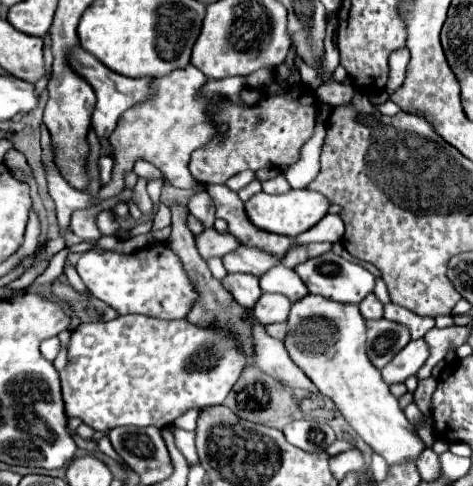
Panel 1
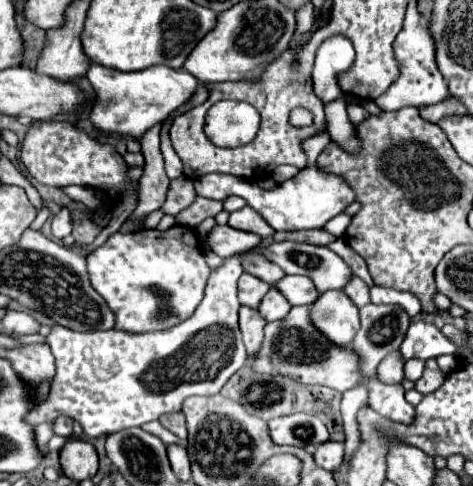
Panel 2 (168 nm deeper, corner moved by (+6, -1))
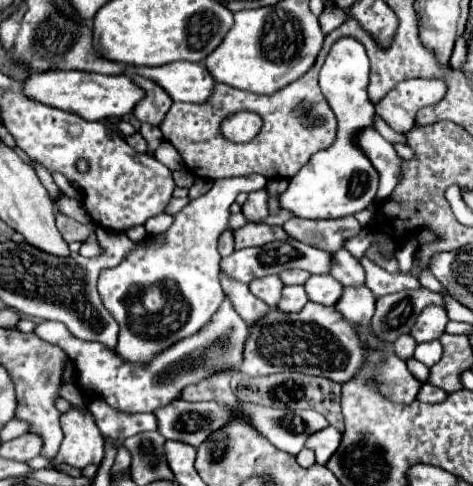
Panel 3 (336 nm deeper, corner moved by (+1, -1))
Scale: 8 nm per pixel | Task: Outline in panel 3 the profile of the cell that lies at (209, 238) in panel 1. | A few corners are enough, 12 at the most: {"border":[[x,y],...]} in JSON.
{"border":[[244,224],[234,230],[234,248],[264,246],[288,238],[282,226]]}

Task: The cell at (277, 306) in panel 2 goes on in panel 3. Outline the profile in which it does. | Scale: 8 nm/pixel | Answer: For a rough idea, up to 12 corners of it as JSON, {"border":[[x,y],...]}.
{"border":[[284,286],[280,312],[298,312],[308,298],[304,286]]}

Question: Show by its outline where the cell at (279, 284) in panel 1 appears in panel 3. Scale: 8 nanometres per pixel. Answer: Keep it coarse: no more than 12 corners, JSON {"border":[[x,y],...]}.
{"border":[[310,276],[308,300],[334,306],[344,290],[332,276]]}

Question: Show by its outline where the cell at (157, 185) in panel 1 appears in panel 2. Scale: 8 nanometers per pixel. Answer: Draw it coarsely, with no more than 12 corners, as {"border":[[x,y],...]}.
{"border":[[91,64],[89,114],[103,132],[139,140],[195,94],[169,66],[119,72]]}

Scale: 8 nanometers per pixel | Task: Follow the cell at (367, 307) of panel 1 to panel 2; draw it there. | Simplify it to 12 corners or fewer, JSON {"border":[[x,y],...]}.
{"border":[[361,278],[345,286],[345,292],[359,308],[369,304],[369,286]]}

